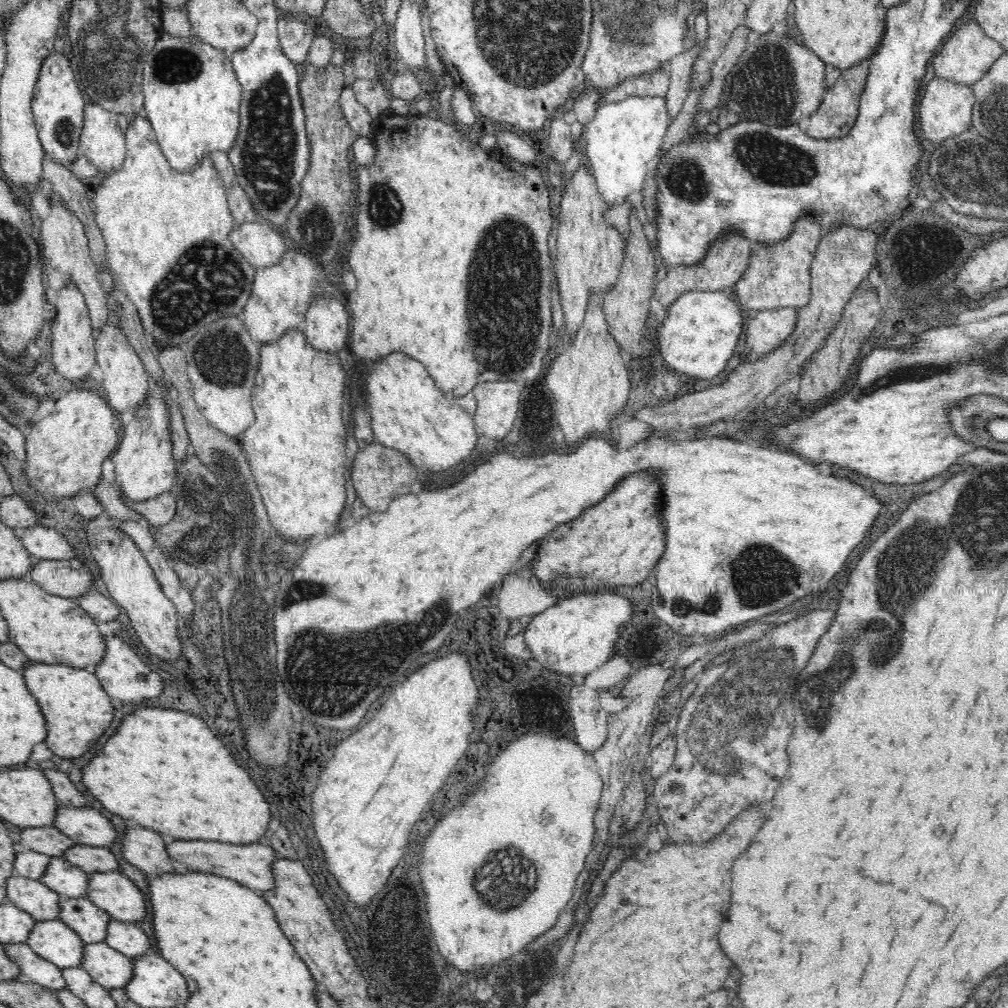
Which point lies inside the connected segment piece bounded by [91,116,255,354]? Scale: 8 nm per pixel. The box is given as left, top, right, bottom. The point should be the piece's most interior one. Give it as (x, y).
(167, 240)

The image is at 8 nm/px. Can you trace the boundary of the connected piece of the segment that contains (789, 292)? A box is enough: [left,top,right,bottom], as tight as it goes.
[735,216,824,313]

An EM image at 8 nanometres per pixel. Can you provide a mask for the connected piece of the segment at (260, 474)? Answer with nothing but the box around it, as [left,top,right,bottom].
[237,330,346,544]

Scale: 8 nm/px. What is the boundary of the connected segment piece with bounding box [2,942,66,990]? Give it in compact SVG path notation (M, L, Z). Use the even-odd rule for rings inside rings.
M2 942L2 948L8 959L12 959L24 980L30 980L47 989L65 988L62 969L48 960L36 955L26 943Z

